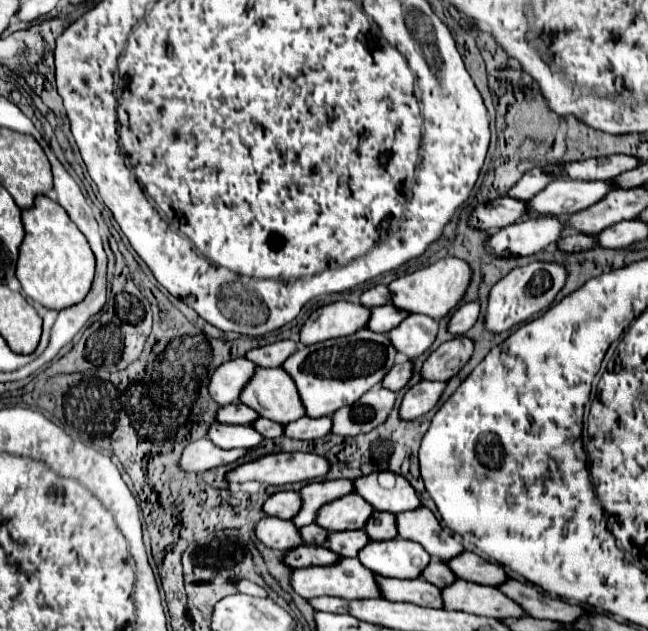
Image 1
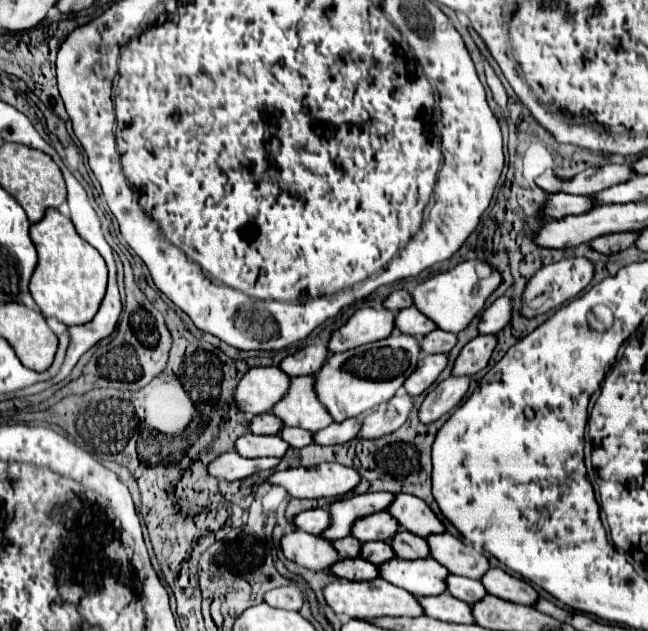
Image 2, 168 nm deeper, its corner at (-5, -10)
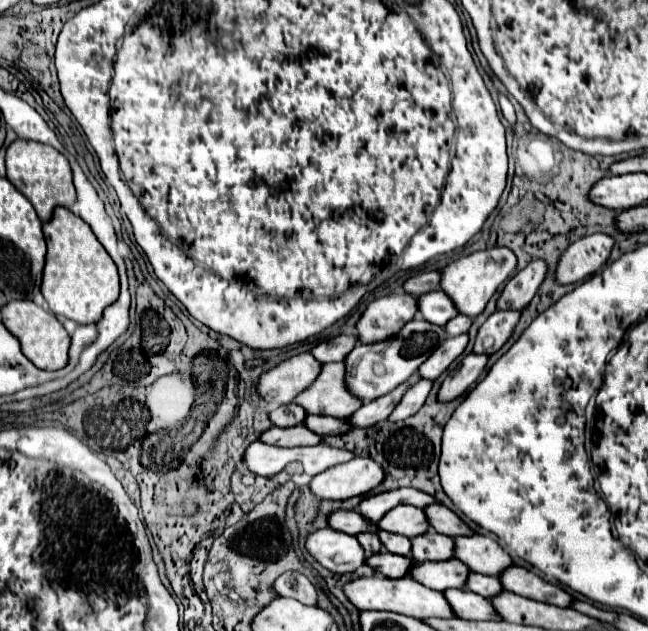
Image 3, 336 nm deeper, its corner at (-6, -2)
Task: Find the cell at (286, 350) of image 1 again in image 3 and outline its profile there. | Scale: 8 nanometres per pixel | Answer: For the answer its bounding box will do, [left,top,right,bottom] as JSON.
[311,335,357,363]

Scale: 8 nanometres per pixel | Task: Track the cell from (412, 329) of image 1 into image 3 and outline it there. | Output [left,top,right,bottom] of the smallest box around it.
[445,315,471,337]

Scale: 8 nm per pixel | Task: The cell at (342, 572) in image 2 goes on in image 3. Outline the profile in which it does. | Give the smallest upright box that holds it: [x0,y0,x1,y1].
[367,551,411,577]

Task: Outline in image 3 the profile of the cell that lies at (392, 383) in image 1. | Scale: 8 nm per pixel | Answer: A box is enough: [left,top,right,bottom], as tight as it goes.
[419,335,469,381]

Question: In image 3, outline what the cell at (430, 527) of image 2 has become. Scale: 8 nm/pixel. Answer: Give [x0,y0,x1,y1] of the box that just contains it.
[425,503,473,537]

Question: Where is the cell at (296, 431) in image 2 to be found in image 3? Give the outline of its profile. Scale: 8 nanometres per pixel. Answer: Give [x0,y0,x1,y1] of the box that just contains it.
[303,415,349,435]

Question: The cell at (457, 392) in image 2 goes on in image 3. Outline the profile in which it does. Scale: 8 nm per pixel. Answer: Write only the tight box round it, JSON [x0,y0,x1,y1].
[439,353,487,401]

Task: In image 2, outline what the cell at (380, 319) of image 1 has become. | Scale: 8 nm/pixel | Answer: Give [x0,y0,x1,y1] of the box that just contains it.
[396,307,438,339]

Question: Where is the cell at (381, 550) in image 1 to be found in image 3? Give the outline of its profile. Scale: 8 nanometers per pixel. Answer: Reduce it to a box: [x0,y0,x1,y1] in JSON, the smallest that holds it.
[409,559,467,591]

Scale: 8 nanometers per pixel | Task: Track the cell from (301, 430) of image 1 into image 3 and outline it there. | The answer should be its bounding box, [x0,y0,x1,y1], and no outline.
[347,383,407,429]

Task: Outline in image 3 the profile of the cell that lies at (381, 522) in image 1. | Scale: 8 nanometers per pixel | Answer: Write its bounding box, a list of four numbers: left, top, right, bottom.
[411,529,453,563]

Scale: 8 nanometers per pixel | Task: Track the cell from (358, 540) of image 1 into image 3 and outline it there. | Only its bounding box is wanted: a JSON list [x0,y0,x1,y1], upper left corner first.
[377,531,411,555]

